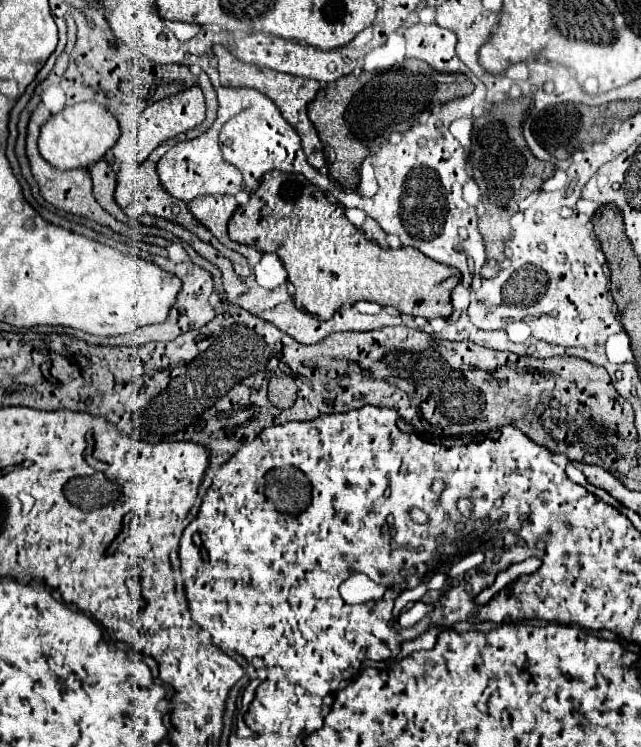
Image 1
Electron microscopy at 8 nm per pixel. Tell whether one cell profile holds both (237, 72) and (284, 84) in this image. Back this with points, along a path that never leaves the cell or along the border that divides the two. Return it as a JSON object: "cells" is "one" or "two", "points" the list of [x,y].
{"cells":"one","points":[[260,78]]}

